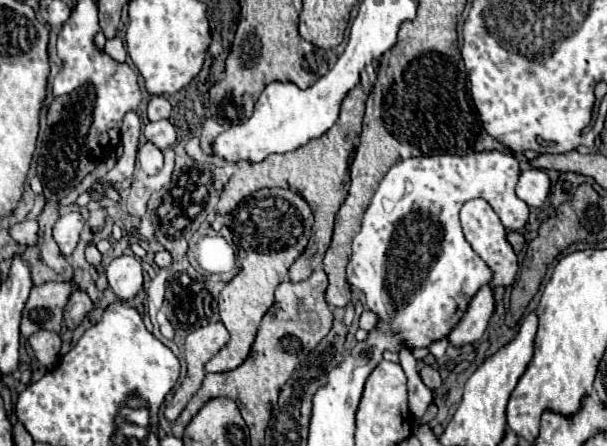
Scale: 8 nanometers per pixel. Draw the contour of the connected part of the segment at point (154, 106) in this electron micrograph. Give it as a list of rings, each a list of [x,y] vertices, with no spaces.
[[[151,97],[149,105],[147,105],[147,115],[149,121],[159,121],[159,119],[167,119],[171,113],[171,105],[165,97]]]

